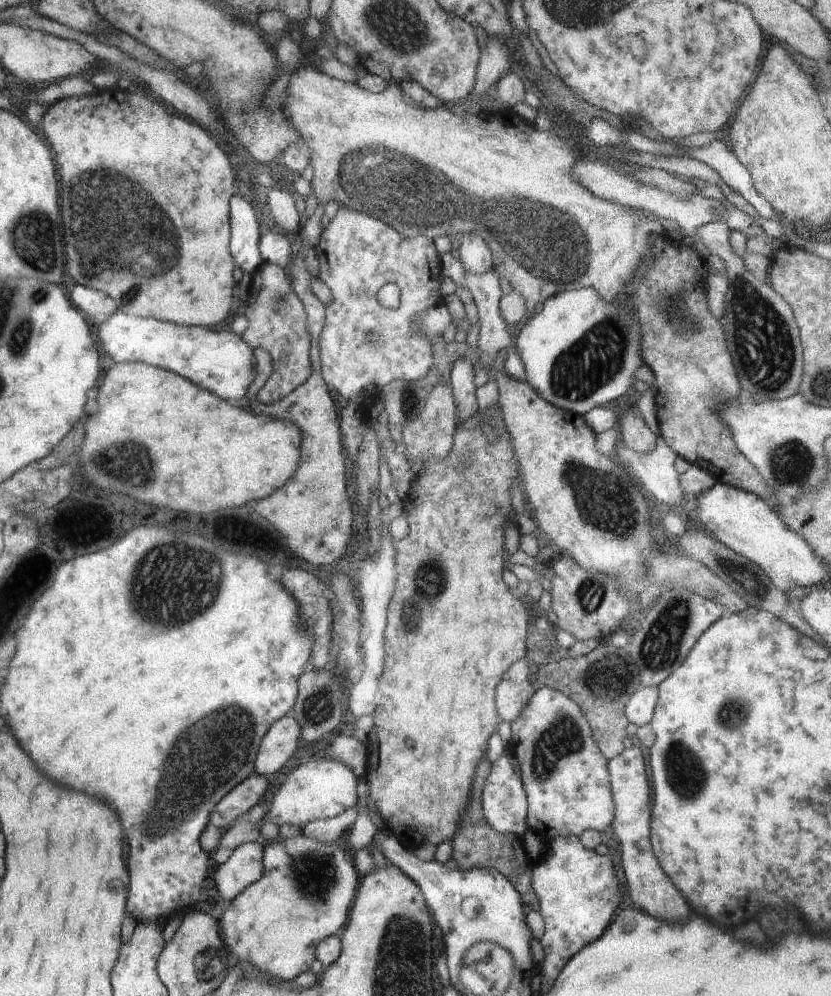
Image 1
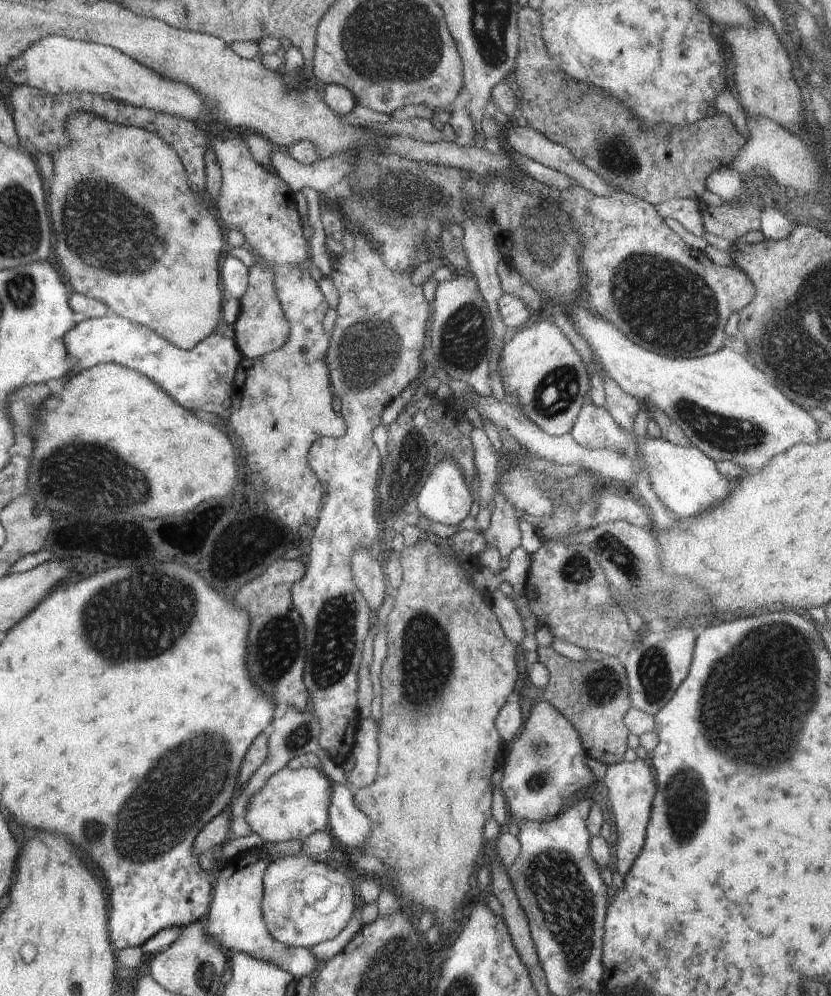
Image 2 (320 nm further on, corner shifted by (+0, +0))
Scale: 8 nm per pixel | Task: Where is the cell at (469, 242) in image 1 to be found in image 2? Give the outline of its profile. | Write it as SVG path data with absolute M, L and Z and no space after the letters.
M457 273L452 281L440 281L430 307L430 347L424 355L425 363L432 362L444 368L452 379L462 380L478 395L490 397L490 362L497 360L500 352L497 350L498 340L493 331L491 314L477 281L458 277Z

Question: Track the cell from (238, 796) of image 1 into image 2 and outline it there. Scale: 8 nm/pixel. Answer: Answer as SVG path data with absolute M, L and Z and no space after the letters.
M221 812L215 816L197 834L193 844L193 853L200 856L214 848L220 848L229 838L230 819L228 812Z

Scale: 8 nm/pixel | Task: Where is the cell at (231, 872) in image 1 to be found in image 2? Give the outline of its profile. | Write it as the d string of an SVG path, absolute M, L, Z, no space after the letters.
M264 851L245 852L228 861L218 871L216 886L204 920L208 924L208 936L228 955L244 953L259 961L272 963L297 978L309 976L316 968L311 949L286 946L278 942L265 925L261 904L263 899L263 874L271 859Z

